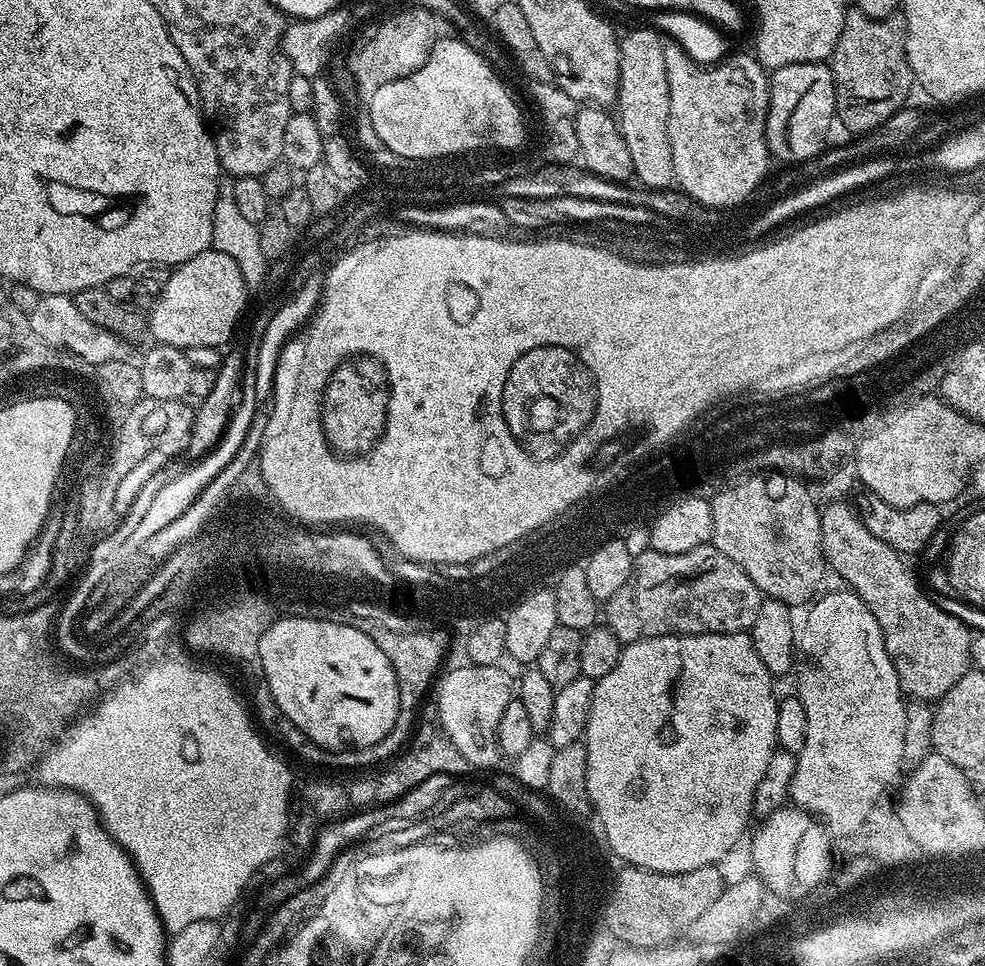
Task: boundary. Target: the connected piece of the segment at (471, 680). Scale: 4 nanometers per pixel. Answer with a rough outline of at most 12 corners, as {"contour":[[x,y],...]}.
{"contour":[[469,662],[435,685],[438,727],[469,766],[502,760],[514,676]]}

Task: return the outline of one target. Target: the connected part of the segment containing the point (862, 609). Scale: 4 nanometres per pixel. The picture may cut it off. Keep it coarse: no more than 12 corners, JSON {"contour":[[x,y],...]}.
{"contour":[[851,590],[798,628],[795,807],[855,828],[896,771],[906,697]]}

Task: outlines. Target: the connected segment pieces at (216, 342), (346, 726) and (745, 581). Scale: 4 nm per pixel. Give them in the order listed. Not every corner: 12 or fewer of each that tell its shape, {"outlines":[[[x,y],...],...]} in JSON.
{"outlines":[[[215,250],[175,265],[146,328],[220,348],[249,289]],[[284,615],[258,668],[317,749],[382,742],[396,671],[361,627]],[[711,543],[633,559],[621,645],[748,632],[762,593]]]}

